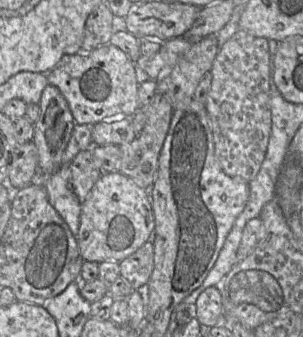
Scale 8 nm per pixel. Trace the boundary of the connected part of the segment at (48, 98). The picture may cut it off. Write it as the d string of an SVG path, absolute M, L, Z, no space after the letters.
M51 84L44 88L39 106L40 116L34 124L32 139L38 150L38 174L53 174L61 166L76 123L66 99Z

